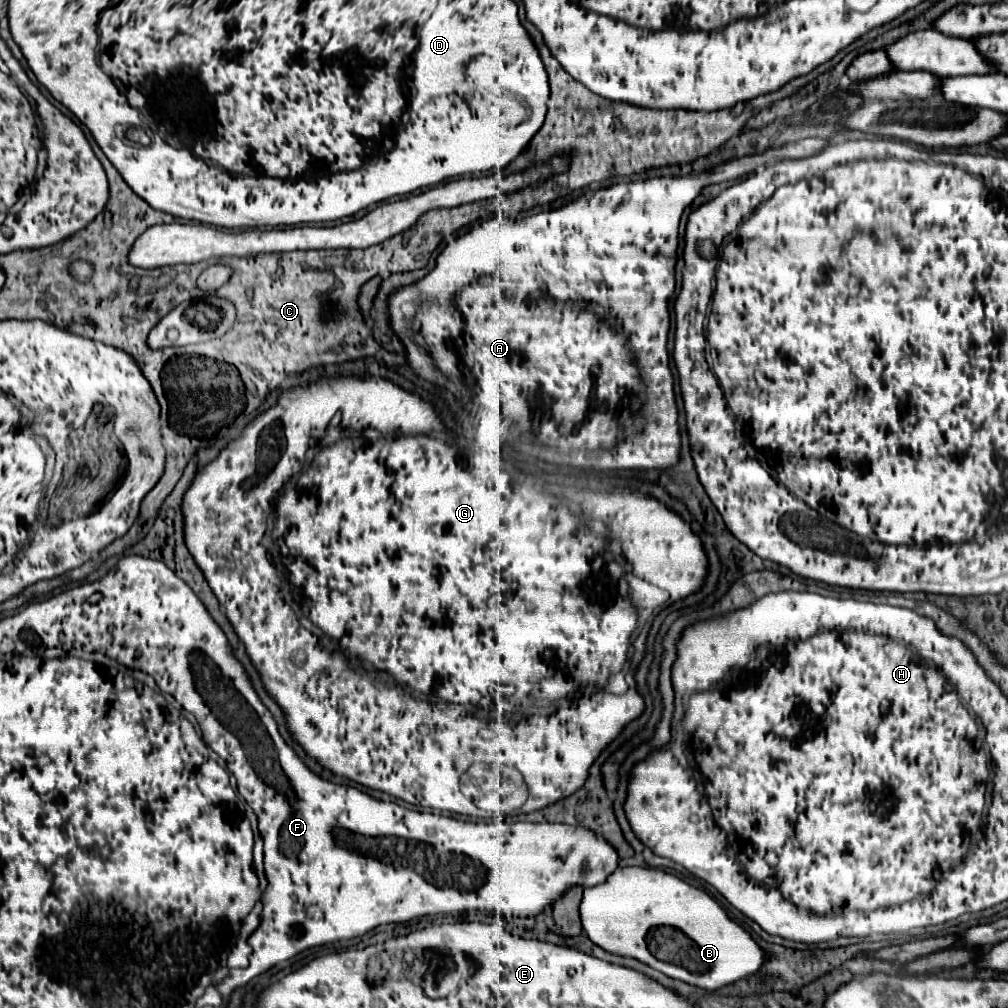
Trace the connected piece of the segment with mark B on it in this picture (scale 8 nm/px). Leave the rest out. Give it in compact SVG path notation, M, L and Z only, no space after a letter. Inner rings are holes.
M617 868L607 882L585 888L579 910L585 934L603 950L637 958L669 978L705 990L719 990L739 978L747 978L767 960L765 950L751 934L731 920L705 890L661 868ZM653 928L667 928L669 934L651 944L647 934Z

